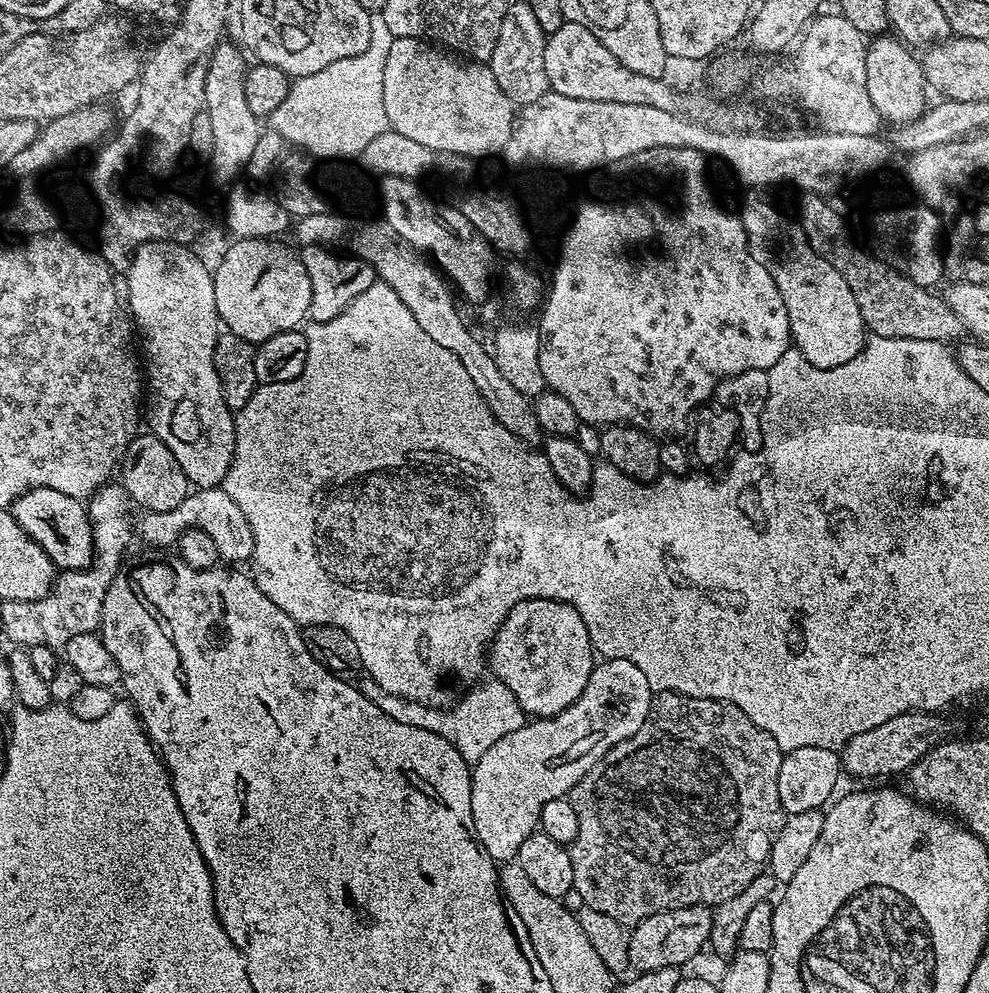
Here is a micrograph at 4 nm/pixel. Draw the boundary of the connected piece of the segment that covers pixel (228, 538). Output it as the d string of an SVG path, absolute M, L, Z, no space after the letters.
M223 486L219 488L196 488L189 491L181 504L174 510L162 510L161 512L143 513L144 521L139 521L138 532L144 535L144 540L148 544L153 544L156 548L168 548L179 545L180 535L186 530L197 528L206 534L210 534L210 538L218 545L218 554L221 561L232 562L228 560L244 560L244 562L251 561L252 551L254 550L254 530L250 530L250 522L246 522L246 514L242 514L242 506L238 506L238 502L234 502L234 498L230 498L230 494L226 494Z

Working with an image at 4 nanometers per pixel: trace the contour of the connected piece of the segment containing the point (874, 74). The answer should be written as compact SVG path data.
M893 35L877 36L868 44L866 54L866 90L870 94L870 102L874 102L874 110L888 123L905 126L923 116L924 104L924 66L919 59L912 57L913 49L896 39Z

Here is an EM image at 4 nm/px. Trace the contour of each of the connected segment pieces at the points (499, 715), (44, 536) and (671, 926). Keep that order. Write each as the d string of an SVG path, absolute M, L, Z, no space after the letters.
M363 675L357 681L357 688L364 698L370 700L384 714L393 718L396 722L405 723L408 726L416 726L430 733L438 734L450 742L462 756L468 765L476 764L487 750L498 740L520 730L528 721L524 706L515 698L514 692L504 683L490 680L475 685L456 706L448 709L445 707L430 707L428 704L419 703L417 700L402 698L400 695L390 694L382 690L382 686L367 675Z
M32 488L10 506L12 516L60 570L89 569L94 559L93 528L85 503L49 488Z
M692 904L669 912L659 912L631 929L629 958L637 973L653 972L663 968L680 968L692 960L712 939L713 909L703 904Z

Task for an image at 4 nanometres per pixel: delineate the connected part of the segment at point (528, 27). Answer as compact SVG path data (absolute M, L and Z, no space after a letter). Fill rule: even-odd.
M523 2L512 3L502 18L490 67L502 94L506 94L506 98L510 98L513 105L530 104L550 91L546 74L547 45L546 33L542 26L538 26L538 18L534 18L530 6Z

